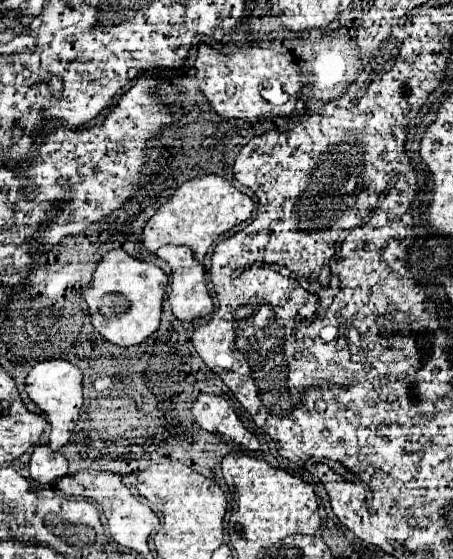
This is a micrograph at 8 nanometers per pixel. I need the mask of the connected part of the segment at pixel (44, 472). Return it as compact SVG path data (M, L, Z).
M36 446L30 456L30 478L40 484L66 476L68 460L60 452L52 452L48 446Z

